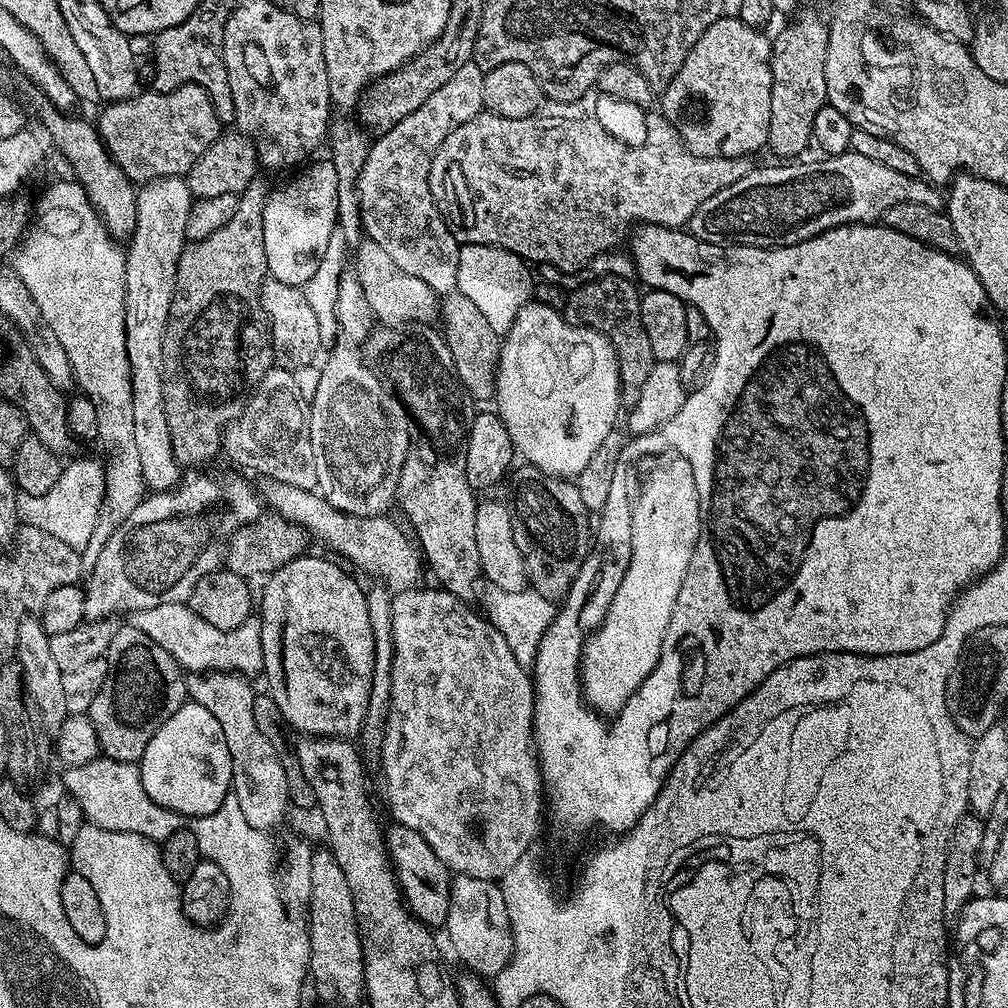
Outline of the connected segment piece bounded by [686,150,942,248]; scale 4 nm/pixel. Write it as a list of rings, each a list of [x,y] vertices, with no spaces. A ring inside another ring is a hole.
[[[849,150],[840,156],[824,156],[816,159],[820,160],[812,160],[809,164],[800,164],[804,162],[776,162],[773,168],[753,167],[751,172],[747,172],[745,176],[738,178],[738,182],[734,182],[734,186],[726,186],[726,190],[718,190],[718,194],[710,194],[710,198],[706,198],[706,202],[702,202],[702,206],[698,206],[698,210],[694,210],[694,214],[686,225],[687,231],[691,232],[694,238],[705,240],[711,244],[749,244],[755,248],[781,248],[782,246],[794,246],[798,242],[806,242],[826,230],[834,230],[847,224],[874,224],[883,221],[886,210],[890,210],[890,206],[898,206],[898,202],[922,202],[922,206],[941,207],[942,192],[937,185],[924,178],[898,174],[898,170],[889,170],[888,167],[881,166],[879,162],[873,162],[871,158],[865,158],[864,155],[857,152]]]

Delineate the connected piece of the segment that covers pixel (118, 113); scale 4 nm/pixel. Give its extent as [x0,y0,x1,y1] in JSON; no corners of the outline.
[98,84,222,185]

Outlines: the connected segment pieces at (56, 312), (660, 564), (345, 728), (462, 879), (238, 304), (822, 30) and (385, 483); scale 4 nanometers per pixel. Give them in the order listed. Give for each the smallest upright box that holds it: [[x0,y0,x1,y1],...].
[[14,179,146,565],[580,450,700,718],[258,554,374,738],[444,874,512,978],[162,178,274,469],[767,7,828,158],[308,274,414,516]]

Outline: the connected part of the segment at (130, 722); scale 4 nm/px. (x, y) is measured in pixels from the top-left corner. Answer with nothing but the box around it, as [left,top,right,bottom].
[86,626,188,764]

